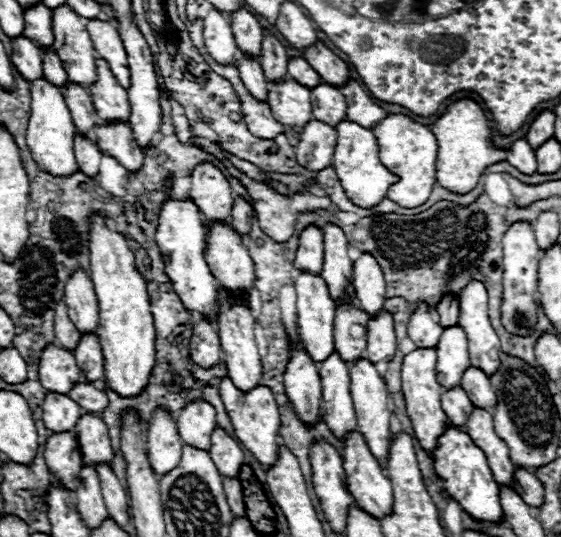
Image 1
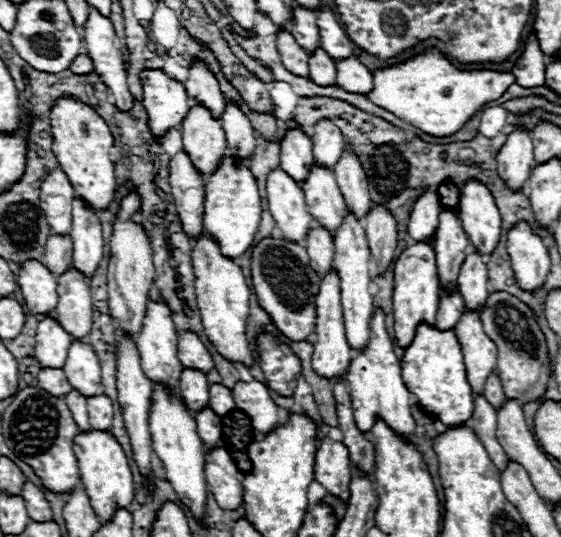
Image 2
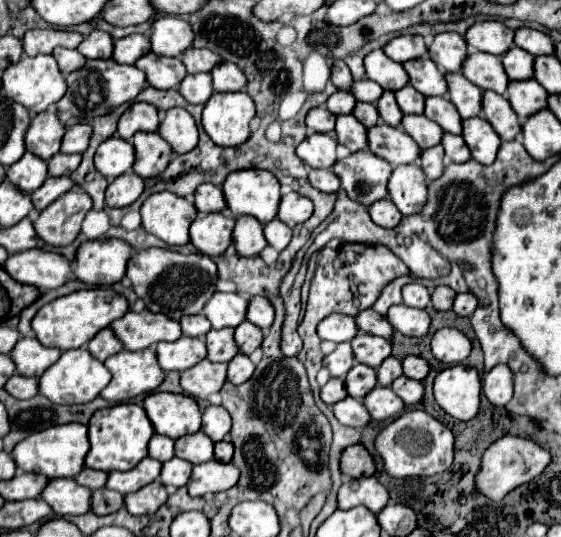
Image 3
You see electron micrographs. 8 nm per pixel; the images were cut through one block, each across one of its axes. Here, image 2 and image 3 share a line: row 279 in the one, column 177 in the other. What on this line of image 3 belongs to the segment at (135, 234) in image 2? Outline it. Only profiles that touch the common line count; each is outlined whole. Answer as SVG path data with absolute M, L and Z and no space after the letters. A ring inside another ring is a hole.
M170 108L158 126L158 134L176 154L186 154L198 144L196 122L184 108Z

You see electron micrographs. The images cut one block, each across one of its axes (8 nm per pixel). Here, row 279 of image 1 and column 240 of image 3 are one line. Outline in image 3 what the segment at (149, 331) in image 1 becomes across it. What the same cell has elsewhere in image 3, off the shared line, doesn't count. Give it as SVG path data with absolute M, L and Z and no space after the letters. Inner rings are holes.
M240 90L240 92L214 92L210 100L204 104L202 112L202 126L206 134L212 138L218 146L238 146L250 136L250 122L254 118L254 102L252 98Z

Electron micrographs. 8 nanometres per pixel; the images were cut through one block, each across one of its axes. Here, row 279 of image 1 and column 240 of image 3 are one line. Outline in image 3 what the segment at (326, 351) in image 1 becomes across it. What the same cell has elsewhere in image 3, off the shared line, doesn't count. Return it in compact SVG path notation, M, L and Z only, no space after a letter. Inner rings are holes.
M214 292L202 308L202 314L212 322L212 328L236 328L246 316L246 304L248 298L242 298L236 292Z

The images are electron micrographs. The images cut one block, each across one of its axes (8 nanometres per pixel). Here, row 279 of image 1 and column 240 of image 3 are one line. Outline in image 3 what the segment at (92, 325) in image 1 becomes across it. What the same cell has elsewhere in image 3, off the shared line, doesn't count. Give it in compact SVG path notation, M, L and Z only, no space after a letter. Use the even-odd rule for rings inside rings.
M220 62L210 70L212 74L212 86L216 92L228 92L228 90L242 90L246 86L244 72L232 64L232 62Z

